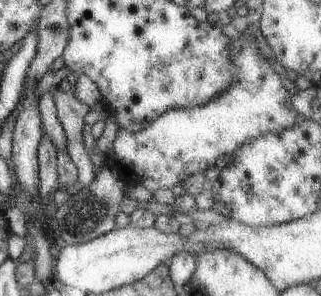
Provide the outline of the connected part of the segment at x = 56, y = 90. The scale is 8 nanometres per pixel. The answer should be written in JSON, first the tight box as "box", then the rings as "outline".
{"box":[50,85,95,187],"outline":[[[57,85],[50,92],[54,95],[57,114],[67,137],[66,151],[79,171],[78,182],[88,187],[94,181],[95,166],[90,160],[89,152],[84,148],[84,116],[91,107],[68,95]]]}

